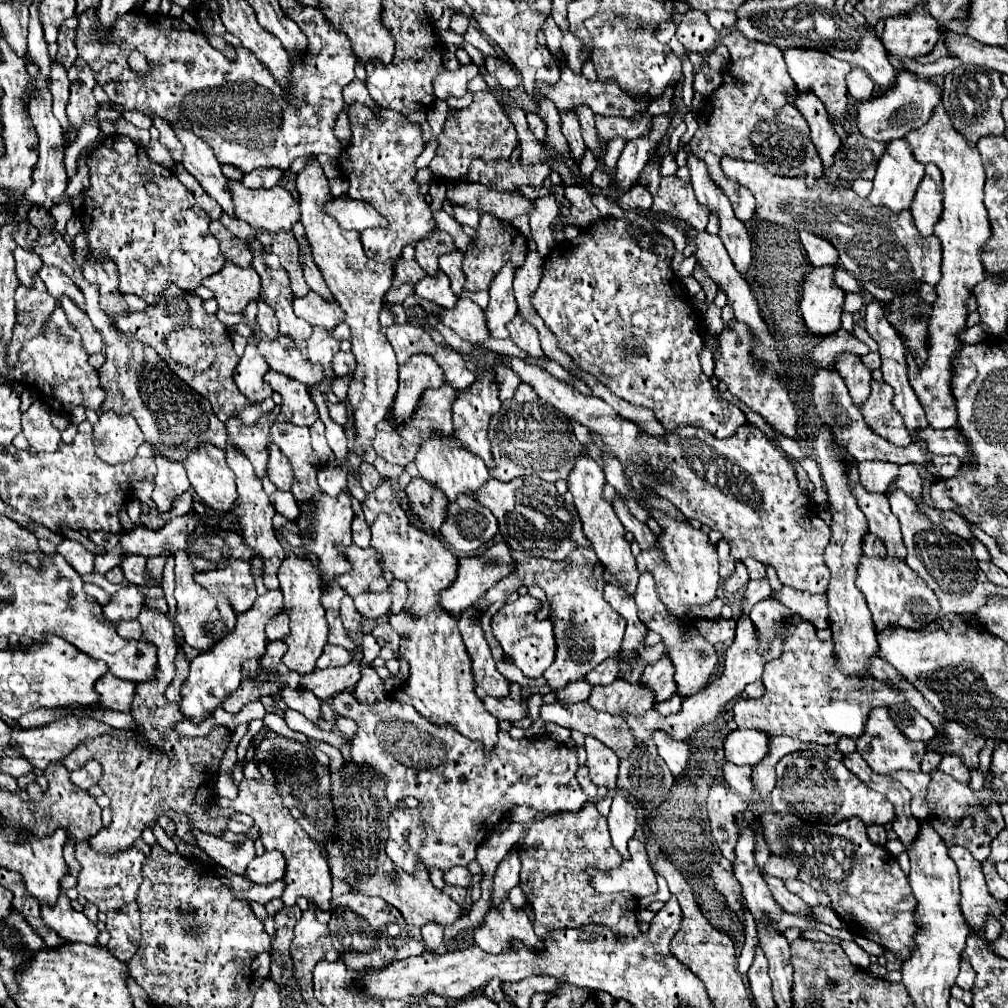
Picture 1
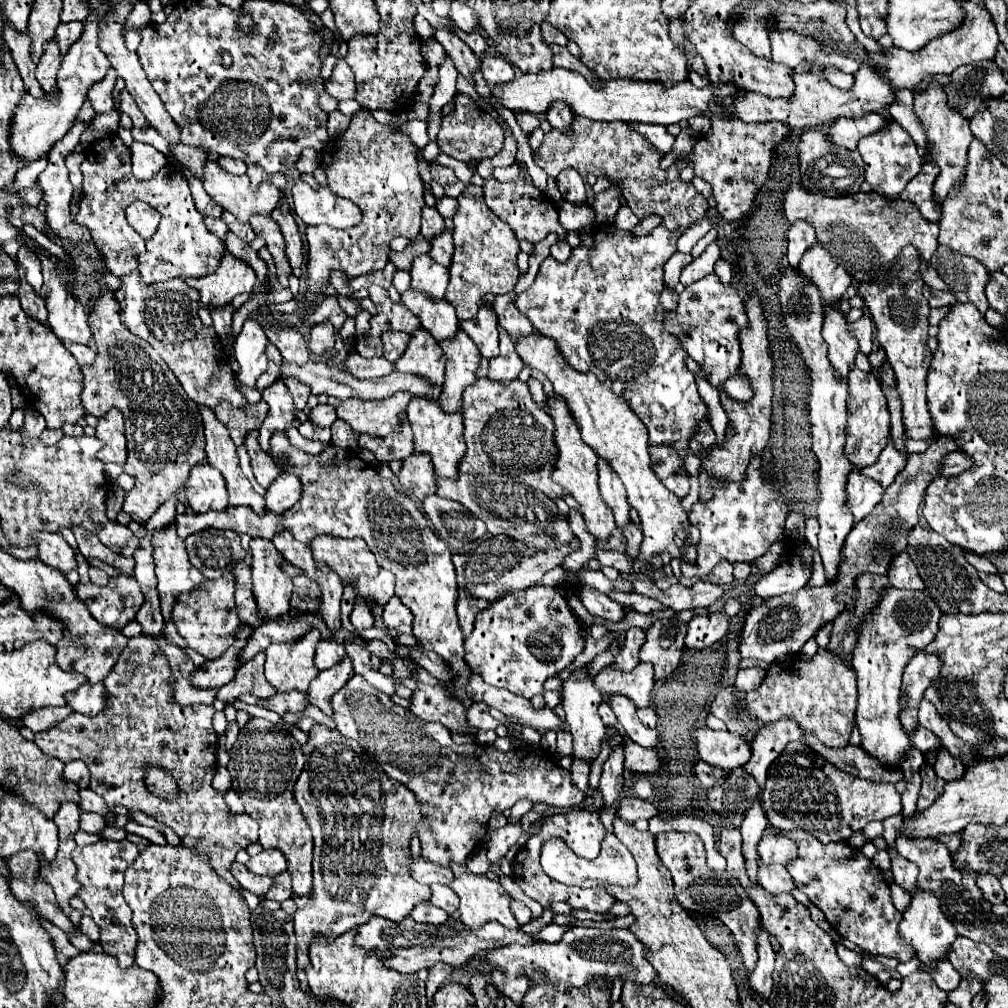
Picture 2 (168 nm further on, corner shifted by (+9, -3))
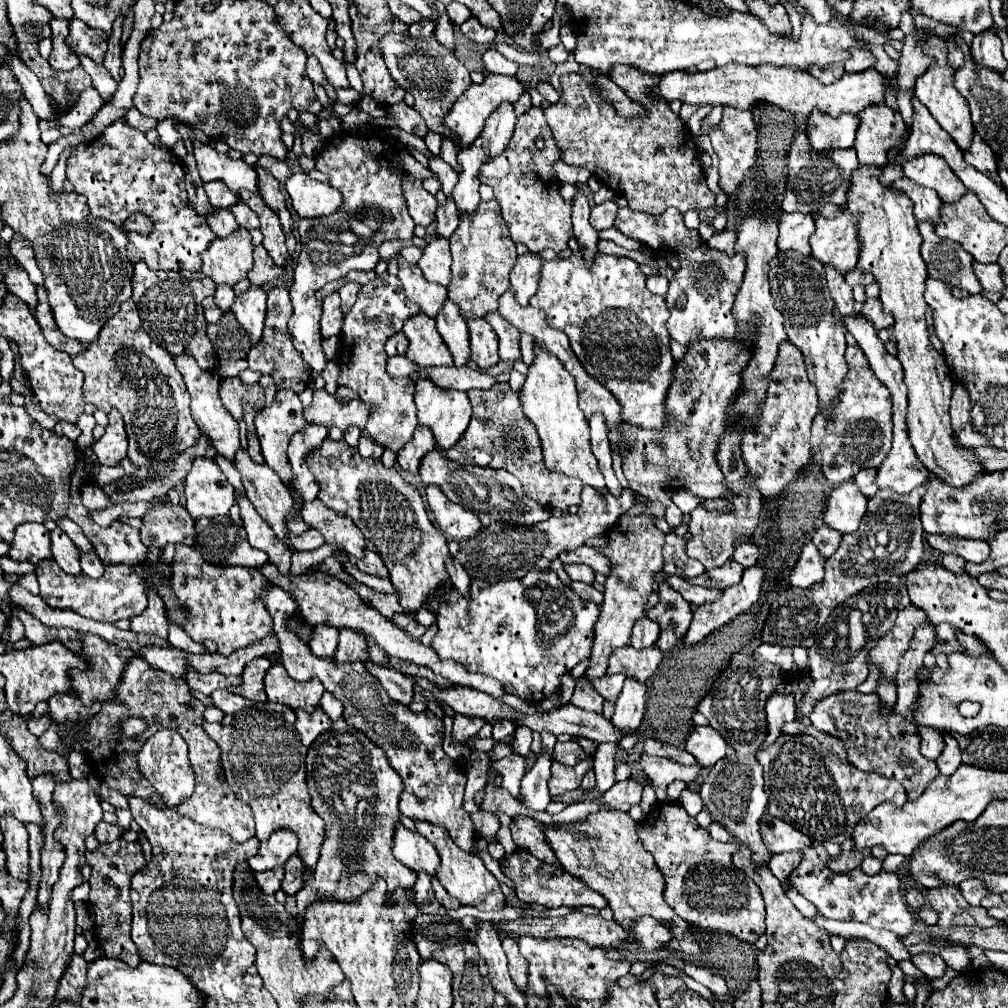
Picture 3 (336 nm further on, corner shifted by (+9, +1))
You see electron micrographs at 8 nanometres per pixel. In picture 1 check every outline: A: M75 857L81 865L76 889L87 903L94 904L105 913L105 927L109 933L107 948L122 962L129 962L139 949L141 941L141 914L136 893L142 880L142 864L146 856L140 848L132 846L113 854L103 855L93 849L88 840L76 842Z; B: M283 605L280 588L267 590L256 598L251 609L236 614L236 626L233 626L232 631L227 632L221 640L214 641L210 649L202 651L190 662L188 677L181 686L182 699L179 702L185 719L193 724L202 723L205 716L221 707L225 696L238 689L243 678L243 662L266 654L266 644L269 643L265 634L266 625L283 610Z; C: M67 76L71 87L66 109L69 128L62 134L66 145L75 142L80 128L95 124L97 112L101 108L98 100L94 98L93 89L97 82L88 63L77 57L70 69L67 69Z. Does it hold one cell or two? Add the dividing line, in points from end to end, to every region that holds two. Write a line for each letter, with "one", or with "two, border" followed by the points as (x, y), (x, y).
A: one
B: one
C: one

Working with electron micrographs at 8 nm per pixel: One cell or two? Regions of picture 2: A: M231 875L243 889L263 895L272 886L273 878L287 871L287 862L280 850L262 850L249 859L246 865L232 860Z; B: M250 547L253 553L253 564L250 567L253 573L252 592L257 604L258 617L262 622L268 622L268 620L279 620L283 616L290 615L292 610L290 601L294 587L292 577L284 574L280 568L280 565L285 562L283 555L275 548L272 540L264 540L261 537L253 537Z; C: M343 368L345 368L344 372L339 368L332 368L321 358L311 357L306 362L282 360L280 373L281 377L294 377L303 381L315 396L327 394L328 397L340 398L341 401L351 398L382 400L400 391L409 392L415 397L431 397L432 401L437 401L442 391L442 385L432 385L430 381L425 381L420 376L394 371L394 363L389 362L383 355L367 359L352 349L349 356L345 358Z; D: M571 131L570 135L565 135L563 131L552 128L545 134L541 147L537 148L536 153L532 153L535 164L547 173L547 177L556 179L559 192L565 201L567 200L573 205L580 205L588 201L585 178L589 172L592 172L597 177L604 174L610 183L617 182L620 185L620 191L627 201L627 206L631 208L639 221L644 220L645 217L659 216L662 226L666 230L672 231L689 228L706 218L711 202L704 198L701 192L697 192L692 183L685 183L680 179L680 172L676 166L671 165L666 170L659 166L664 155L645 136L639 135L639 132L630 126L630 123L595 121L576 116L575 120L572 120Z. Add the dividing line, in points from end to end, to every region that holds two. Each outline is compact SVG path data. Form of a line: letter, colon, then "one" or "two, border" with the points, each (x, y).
A: two, border (246, 865), (250, 871), (258, 875), (266, 875), (272, 879)
B: one
C: two, border (345, 371), (360, 378), (373, 378), (393, 372)
D: two, border (556, 178), (564, 168), (569, 166), (584, 179)

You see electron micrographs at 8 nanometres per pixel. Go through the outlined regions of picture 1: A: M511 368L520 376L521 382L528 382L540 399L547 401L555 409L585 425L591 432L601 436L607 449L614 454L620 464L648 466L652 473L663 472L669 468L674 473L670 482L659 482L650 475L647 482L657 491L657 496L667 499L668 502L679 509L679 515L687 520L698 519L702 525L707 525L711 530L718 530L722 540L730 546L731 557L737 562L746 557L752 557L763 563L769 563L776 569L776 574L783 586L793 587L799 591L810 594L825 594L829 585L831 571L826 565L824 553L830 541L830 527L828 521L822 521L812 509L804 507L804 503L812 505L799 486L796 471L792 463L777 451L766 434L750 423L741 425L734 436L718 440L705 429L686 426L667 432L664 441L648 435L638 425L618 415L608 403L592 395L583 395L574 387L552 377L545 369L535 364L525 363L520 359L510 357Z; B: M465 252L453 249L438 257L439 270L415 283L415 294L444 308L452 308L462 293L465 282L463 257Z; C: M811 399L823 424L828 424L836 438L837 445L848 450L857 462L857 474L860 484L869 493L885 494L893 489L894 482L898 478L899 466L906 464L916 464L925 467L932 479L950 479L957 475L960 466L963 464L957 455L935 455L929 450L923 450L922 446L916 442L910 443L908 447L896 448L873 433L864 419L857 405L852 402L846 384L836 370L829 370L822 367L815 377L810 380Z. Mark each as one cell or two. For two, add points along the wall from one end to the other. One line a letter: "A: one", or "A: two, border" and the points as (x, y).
A: one
B: two, border (439, 270), (441, 269), (449, 278), (451, 290), (456, 296)
C: two, border (857, 462), (863, 460), (885, 460), (898, 466)

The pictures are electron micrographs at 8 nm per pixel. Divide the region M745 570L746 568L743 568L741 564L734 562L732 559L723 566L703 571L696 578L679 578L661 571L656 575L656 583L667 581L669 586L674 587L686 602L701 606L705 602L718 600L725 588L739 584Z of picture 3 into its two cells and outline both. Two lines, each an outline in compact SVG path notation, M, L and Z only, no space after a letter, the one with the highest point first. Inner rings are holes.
M732 559L723 566L703 571L701 575L696 576L696 578L690 578L688 581L692 585L722 591L729 586L739 584L739 581L742 579L743 571L745 570L746 568L743 568L741 564L734 562Z
M661 571L656 575L656 583L661 583L661 581L667 581L669 586L674 587L674 589L683 596L686 602L695 604L695 606L701 606L705 604L705 602L713 602L722 596L722 591L718 589L692 585L689 583L688 579L669 575L664 571Z

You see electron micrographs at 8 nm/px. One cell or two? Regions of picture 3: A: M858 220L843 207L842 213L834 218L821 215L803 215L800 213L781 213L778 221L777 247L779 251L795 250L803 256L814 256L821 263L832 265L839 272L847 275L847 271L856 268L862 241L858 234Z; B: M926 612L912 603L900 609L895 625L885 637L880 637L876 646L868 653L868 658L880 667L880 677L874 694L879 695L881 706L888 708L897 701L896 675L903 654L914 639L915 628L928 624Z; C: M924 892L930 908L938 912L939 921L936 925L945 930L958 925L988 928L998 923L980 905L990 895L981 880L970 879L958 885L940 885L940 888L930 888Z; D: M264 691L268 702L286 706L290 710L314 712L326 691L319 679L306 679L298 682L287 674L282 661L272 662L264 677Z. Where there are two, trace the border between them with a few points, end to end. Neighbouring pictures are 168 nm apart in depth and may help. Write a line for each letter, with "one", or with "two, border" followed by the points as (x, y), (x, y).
A: two, border (814, 215), (815, 228), (808, 240), (812, 254)
B: one
C: two, border (958, 885), (960, 894), (969, 904), (972, 906), (980, 905)
D: one

